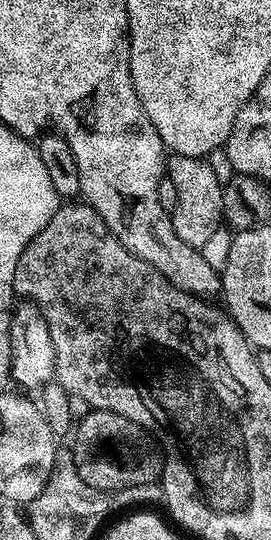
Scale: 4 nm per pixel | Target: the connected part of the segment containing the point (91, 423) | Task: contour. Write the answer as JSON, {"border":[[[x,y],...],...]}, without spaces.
{"border":[[[93,409],[85,417],[79,418],[74,429],[75,435],[72,458],[76,461],[78,475],[82,475],[90,487],[115,491],[131,485],[151,485],[161,472],[162,457],[153,438],[130,423],[130,419],[122,419],[122,415]]]}

